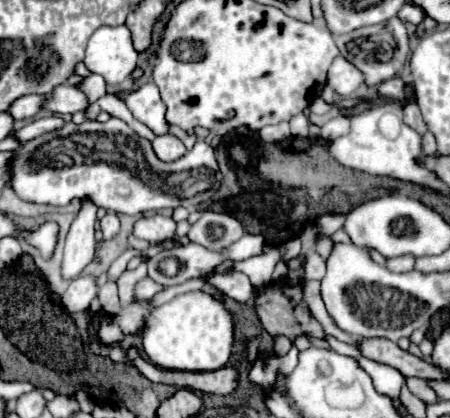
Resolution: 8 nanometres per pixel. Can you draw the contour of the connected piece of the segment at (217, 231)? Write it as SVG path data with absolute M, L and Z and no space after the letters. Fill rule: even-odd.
M206 211L206 213L190 227L188 239L190 239L192 243L204 245L206 249L220 251L220 249L228 247L230 243L238 241L242 235L244 235L244 229L242 229L242 225L240 225L238 219L234 219L232 215Z

